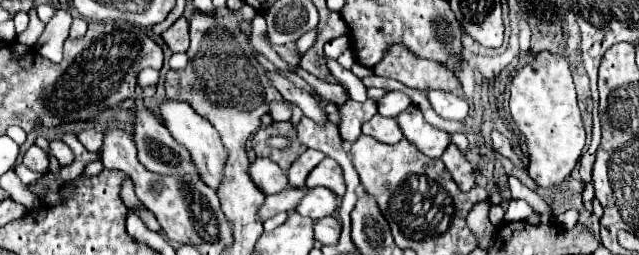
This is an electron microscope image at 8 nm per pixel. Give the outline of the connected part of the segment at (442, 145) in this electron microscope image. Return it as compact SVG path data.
M410 105L406 111L402 111L402 115L398 115L396 121L404 137L412 141L428 157L440 157L450 145L450 133L432 127L422 117L422 111L416 105Z

